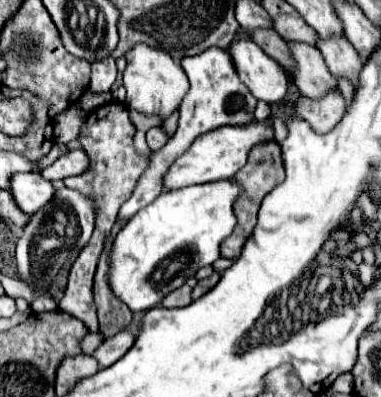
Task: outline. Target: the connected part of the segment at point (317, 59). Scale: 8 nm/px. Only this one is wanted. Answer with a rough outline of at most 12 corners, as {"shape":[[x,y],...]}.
{"shape":[[288,41],[292,83],[318,99],[338,85],[316,47]]}

